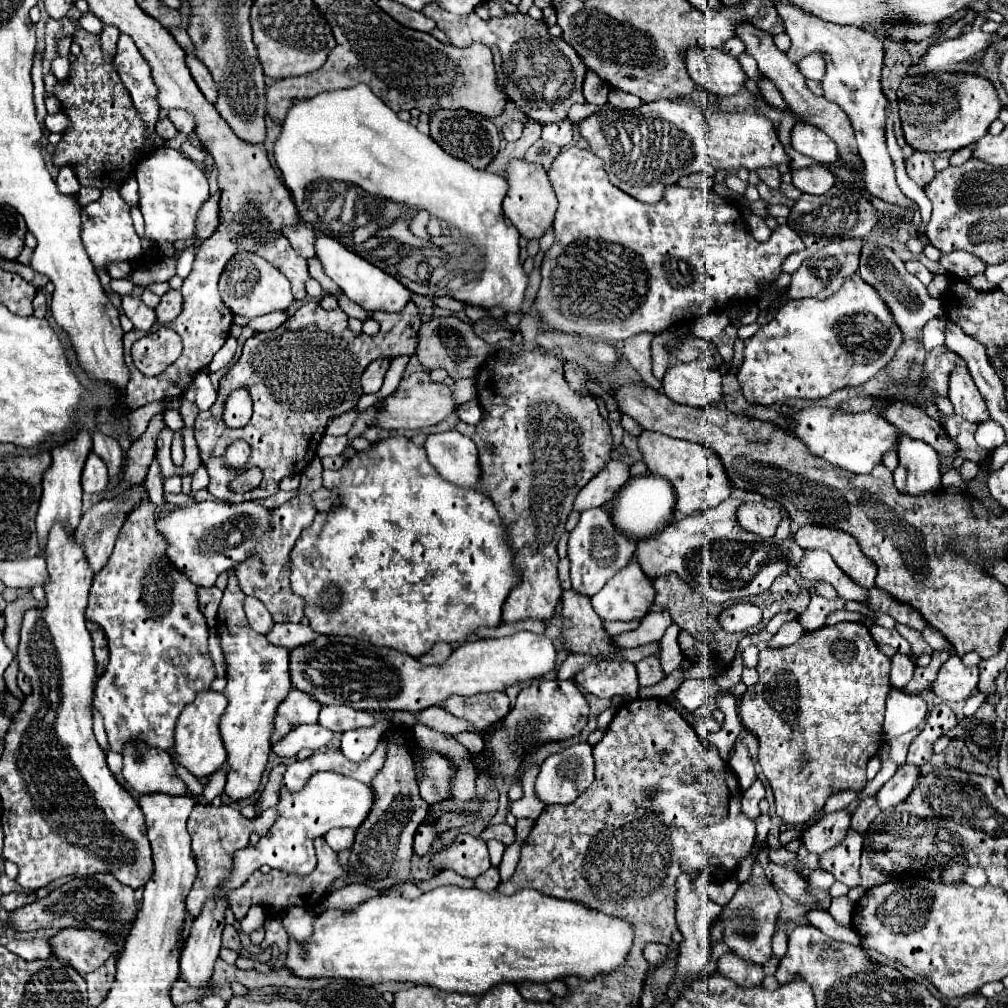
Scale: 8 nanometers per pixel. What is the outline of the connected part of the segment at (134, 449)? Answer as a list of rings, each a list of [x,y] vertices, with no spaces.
[[[155,414],[145,430],[145,434],[131,444],[129,452],[127,452],[127,462],[125,462],[125,474],[123,474],[123,484],[129,486],[129,484],[139,484],[145,480],[147,472],[149,472],[149,466],[155,458],[155,440],[159,436],[159,432],[165,428],[165,420],[163,420],[163,414]]]

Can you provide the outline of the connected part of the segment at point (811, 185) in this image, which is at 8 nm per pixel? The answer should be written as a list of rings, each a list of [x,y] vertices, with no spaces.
[[[811,166],[811,168],[799,168],[799,170],[791,170],[791,184],[807,194],[825,194],[833,184],[835,178],[831,174],[831,170],[823,168],[823,166]]]

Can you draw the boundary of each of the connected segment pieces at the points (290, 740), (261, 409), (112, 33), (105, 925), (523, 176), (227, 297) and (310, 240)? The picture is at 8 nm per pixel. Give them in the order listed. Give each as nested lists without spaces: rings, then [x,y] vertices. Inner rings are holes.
[[[311,724],[311,726],[299,726],[295,730],[291,730],[291,734],[287,734],[281,742],[273,744],[273,752],[283,756],[283,758],[293,758],[297,756],[299,750],[309,748],[309,750],[321,750],[325,748],[331,740],[335,738],[335,732],[319,726],[319,724]]]
[[[307,302],[279,328],[255,334],[245,342],[241,358],[221,378],[217,402],[211,409],[200,411],[195,420],[197,446],[201,460],[209,470],[207,490],[217,500],[235,504],[243,500],[261,500],[275,494],[281,478],[299,474],[311,464],[327,420],[355,408],[357,400],[361,398],[359,378],[363,370],[379,358],[393,360],[415,352],[421,320],[413,302],[409,302],[397,314],[381,312],[379,324],[381,330],[375,336],[353,334],[347,328],[347,316],[339,308],[327,312],[317,302]],[[239,386],[249,388],[253,398],[253,414],[245,428],[229,430],[221,420],[223,402],[227,394]],[[237,438],[249,442],[253,450],[245,468],[261,468],[263,482],[259,488],[249,490],[243,496],[225,496],[227,482],[231,480],[223,480],[225,468],[221,456]]]
[[[105,26],[101,32],[101,50],[105,56],[113,58],[115,56],[115,44],[119,38],[119,30],[115,26]]]
[[[95,874],[85,878],[75,878],[53,890],[45,898],[37,898],[33,904],[27,904],[11,912],[9,926],[15,930],[63,930],[63,928],[91,928],[103,932],[109,938],[127,938],[135,922],[139,904],[133,898],[133,888],[117,882],[111,874]]]
[[[511,158],[507,162],[507,182],[509,190],[503,200],[503,212],[505,216],[515,224],[515,228],[525,238],[541,238],[541,234],[551,226],[555,210],[557,210],[557,198],[555,190],[549,182],[547,170],[543,166],[537,166],[535,162],[527,162],[523,158]]]
[[[249,252],[235,254],[229,260],[229,264],[225,266],[221,280],[219,280],[219,294],[221,294],[221,300],[225,302],[225,306],[233,314],[241,314],[245,318],[263,316],[263,314],[271,314],[277,310],[285,312],[291,308],[291,304],[295,300],[291,294],[289,280],[277,268],[273,268],[267,260],[263,260],[257,254],[249,254]]]
[[[301,222],[295,228],[283,228],[283,234],[289,238],[291,246],[297,250],[299,256],[303,258],[315,258],[315,230],[311,226],[307,226],[305,222]]]

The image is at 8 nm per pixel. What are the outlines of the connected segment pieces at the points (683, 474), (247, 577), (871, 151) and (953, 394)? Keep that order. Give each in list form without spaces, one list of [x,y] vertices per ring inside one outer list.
[[[643,430],[639,436],[639,448],[643,452],[643,460],[645,460],[647,468],[653,474],[659,474],[673,484],[673,488],[677,492],[675,508],[679,512],[683,512],[687,516],[697,514],[697,512],[719,506],[723,500],[727,500],[731,496],[731,482],[727,478],[727,472],[723,470],[721,458],[713,450],[703,448],[703,444],[677,440],[677,438],[659,434],[659,432]]]
[[[299,492],[295,498],[285,502],[283,506],[273,510],[271,526],[273,530],[259,538],[257,554],[253,558],[247,558],[239,566],[233,568],[233,572],[239,578],[239,586],[247,596],[253,596],[265,604],[269,614],[275,622],[299,622],[303,618],[303,598],[299,598],[291,590],[289,582],[289,566],[291,566],[291,550],[299,538],[299,534],[313,522],[315,518],[315,504],[311,498],[311,492]]]
[[[777,4],[777,12],[783,18],[785,30],[791,38],[791,48],[787,52],[787,58],[791,58],[791,62],[799,62],[811,52],[821,52],[827,58],[829,96],[825,98],[829,102],[839,104],[851,118],[859,156],[863,158],[863,164],[865,164],[863,168],[865,190],[887,204],[895,204],[909,212],[915,212],[917,204],[909,200],[895,182],[893,164],[891,164],[891,158],[887,154],[887,144],[885,144],[887,98],[883,96],[881,84],[879,84],[881,66],[883,66],[883,40],[879,40],[875,34],[861,30],[857,26],[837,26],[833,22],[825,22],[795,6]]]
[[[965,368],[953,370],[949,378],[949,400],[955,408],[957,416],[967,418],[969,422],[975,422],[977,426],[989,420],[983,396],[975,388],[975,382]]]

